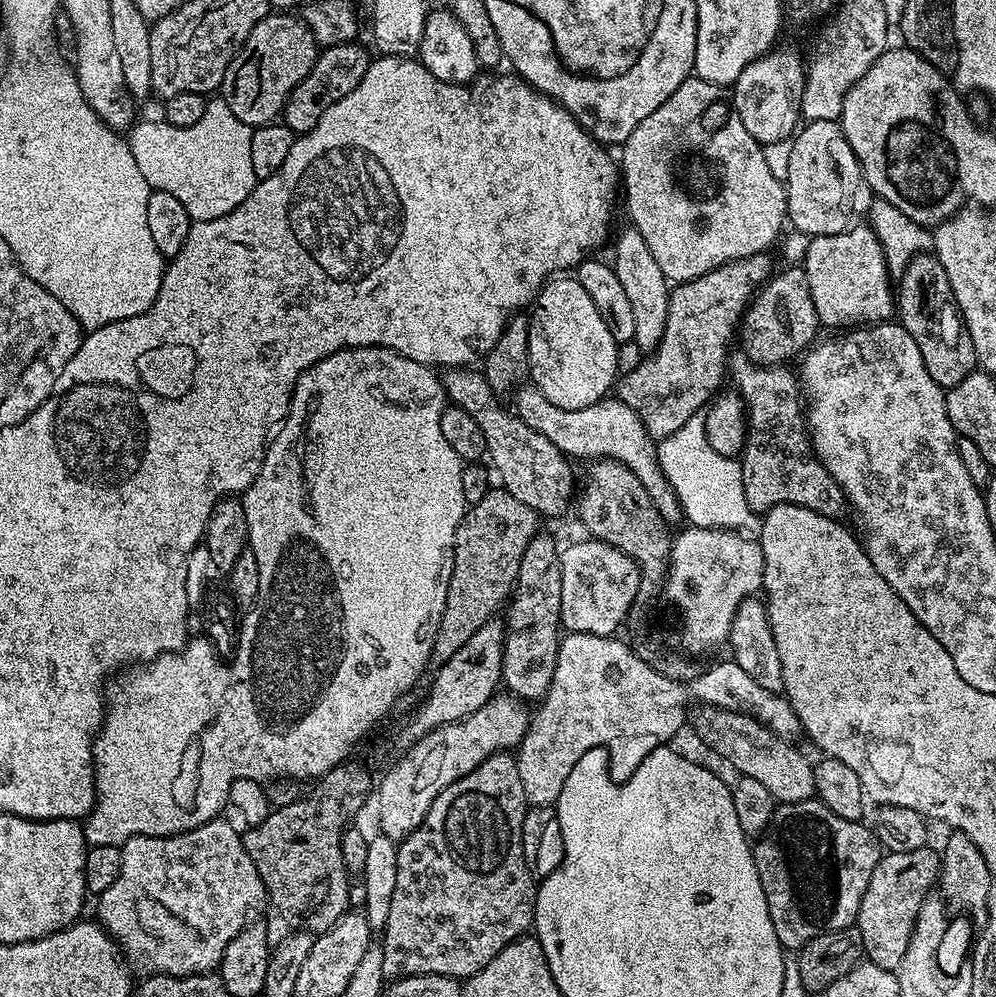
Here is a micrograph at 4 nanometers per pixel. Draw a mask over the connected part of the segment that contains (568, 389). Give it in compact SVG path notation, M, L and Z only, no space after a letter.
M560 274L540 289L530 308L530 362L528 374L534 387L555 406L582 410L594 406L613 391L618 380L616 339L598 314L598 306L575 275Z

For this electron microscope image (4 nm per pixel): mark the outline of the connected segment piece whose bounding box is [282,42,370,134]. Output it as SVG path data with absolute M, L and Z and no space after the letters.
M360 42L325 47L317 55L316 64L310 74L306 74L306 78L302 78L302 82L298 82L298 86L294 86L294 90L288 95L282 113L283 124L297 134L308 132L316 125L318 118L322 118L325 110L334 106L338 98L346 98L346 94L350 94L350 90L354 90L354 86L362 82L369 63L370 55L368 56Z

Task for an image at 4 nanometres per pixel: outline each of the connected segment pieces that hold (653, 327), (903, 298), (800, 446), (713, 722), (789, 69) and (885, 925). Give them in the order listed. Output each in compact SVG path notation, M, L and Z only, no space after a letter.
M625 226L616 236L616 253L610 256L612 269L618 274L618 282L622 282L627 296L630 298L630 306L634 309L634 334L636 335L634 343L641 350L655 350L658 342L662 342L662 330L666 330L666 314L668 313L668 293L670 291L670 282L662 274L658 267L658 261L654 254L650 254L650 246L646 246L646 238L638 234L638 230L631 226Z
M935 255L915 256L906 266L904 275L899 277L898 320L910 338L918 342L918 350L922 350L922 362L926 362L930 378L934 378L940 388L953 388L962 382L962 378L977 371L974 342L970 342L970 334L964 329L960 308L950 290L950 278L946 278L946 270L942 270Z
M739 354L733 355L730 360L730 380L733 380L735 391L744 400L746 415L748 418L748 436L744 440L744 450L739 457L740 465L742 466L742 482L746 490L746 502L750 502L750 510L754 510L758 514L763 514L770 511L774 506L782 506L783 504L793 504L794 506L806 506L810 510L814 510L823 516L830 516L833 518L839 517L840 511L845 511L846 501L844 499L844 491L838 486L838 482L834 482L834 478L826 470L826 466L818 459L816 452L812 449L812 441L808 430L808 421L806 419L806 404L802 399L802 389L795 371L792 372L788 366L765 366L762 364L755 364L753 360L748 359L747 355Z
M709 706L697 708L696 713L691 713L690 725L702 736L707 746L726 758L729 767L740 772L739 775L763 784L779 803L793 804L815 795L813 763L796 748L797 745L778 738L752 716Z
M777 47L764 56L759 56L730 88L730 99L742 126L758 143L771 146L783 144L797 131L801 123L800 103L806 75L806 60L803 55L791 52L788 48Z
M927 846L918 850L906 850L905 852L888 852L881 855L880 861L874 866L874 874L870 874L870 882L866 886L866 894L862 894L862 902L860 909L856 915L855 927L860 933L860 947L863 955L866 957L867 963L874 966L882 966L882 970L890 970L896 972L899 964L902 962L903 955L906 954L907 947L910 943L911 931L914 930L915 920L918 918L919 908L922 906L925 899L930 896L930 893L937 887L940 878L940 852Z

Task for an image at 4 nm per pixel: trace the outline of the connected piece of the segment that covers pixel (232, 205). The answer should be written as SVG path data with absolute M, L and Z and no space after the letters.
M212 98L205 103L202 118L189 128L179 128L167 122L155 124L152 120L133 123L126 139L134 154L134 162L138 170L142 170L142 178L146 178L149 189L166 194L174 194L182 206L186 206L186 214L192 221L213 220L230 214L256 189L258 183L254 174L254 165L250 163L250 138L253 125L234 118L234 110L226 106L223 99Z

